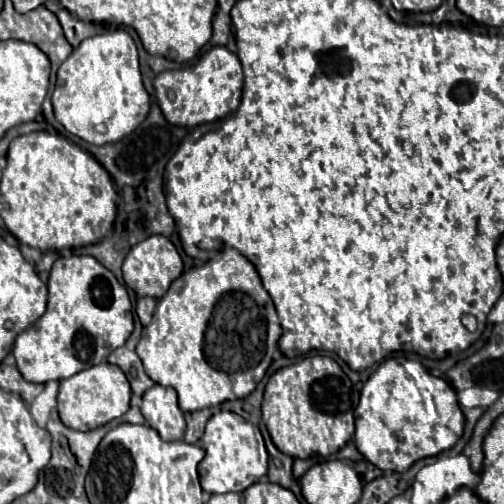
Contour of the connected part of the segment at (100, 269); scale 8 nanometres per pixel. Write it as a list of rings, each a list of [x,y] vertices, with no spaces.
[[[73,255],[67,259],[59,257],[53,263],[47,287],[49,287],[47,313],[39,319],[39,323],[33,323],[27,331],[17,335],[13,345],[17,369],[21,371],[23,379],[29,383],[61,381],[83,369],[99,365],[107,359],[107,355],[113,349],[121,347],[133,331],[133,305],[131,305],[127,289],[95,257],[89,257],[89,255]]]

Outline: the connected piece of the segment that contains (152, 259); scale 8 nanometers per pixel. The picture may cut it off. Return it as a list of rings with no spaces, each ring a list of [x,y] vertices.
[[[151,235],[145,241],[133,245],[129,255],[123,261],[123,279],[139,297],[149,295],[149,297],[161,299],[165,295],[165,291],[169,289],[171,281],[177,279],[181,273],[183,273],[181,255],[175,249],[175,245],[163,235]]]

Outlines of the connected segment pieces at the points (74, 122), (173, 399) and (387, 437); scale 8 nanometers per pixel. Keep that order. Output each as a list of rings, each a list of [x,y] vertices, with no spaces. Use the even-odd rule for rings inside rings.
[[[115,29],[83,39],[61,63],[51,101],[55,119],[69,133],[91,145],[117,143],[131,135],[151,109],[151,97],[141,81],[139,55],[133,37],[125,29]]]
[[[153,385],[143,395],[141,413],[149,427],[153,427],[163,441],[183,439],[185,417],[177,403],[177,391],[173,387]]]
[[[397,359],[383,361],[363,385],[361,401],[354,409],[355,445],[381,471],[403,473],[415,461],[451,449],[463,435],[465,417],[455,389],[447,381],[429,375],[421,363],[415,367],[417,371],[413,375]]]

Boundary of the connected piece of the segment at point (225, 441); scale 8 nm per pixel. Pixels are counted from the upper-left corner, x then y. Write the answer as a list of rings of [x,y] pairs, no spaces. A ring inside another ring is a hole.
[[[215,413],[207,423],[199,445],[205,451],[205,459],[199,463],[199,479],[207,493],[245,491],[249,485],[267,475],[269,455],[263,436],[256,426],[237,413]]]

